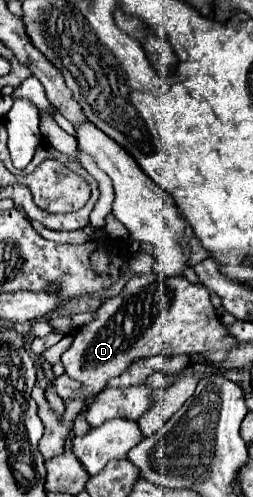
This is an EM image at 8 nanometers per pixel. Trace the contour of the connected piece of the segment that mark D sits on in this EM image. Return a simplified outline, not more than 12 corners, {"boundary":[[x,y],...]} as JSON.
{"boundary":[[134,276],[62,354],[64,414],[31,392],[44,460],[132,360],[232,348],[204,286]]}

